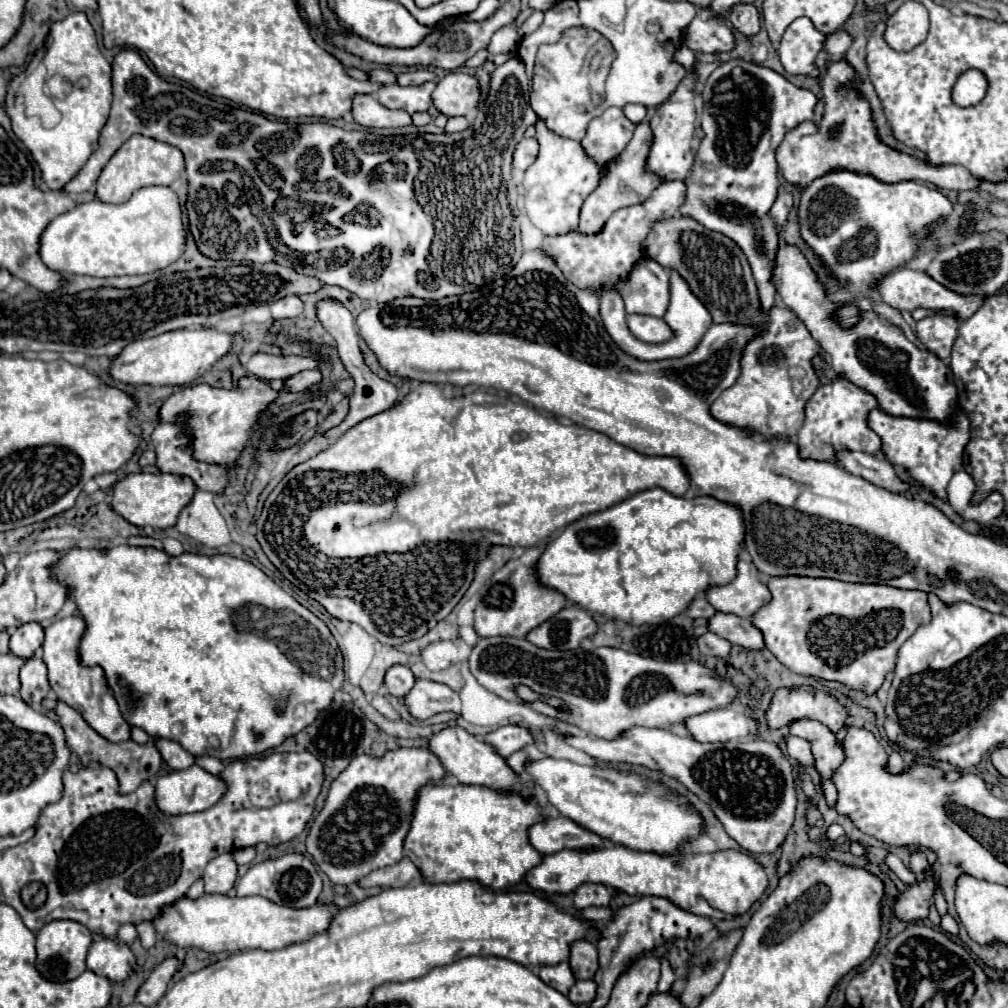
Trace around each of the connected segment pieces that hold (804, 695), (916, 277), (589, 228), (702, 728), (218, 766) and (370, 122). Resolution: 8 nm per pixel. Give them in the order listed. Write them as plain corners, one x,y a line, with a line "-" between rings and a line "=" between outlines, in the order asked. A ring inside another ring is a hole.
808,685
776,689
772,695
772,701
770,701
770,707
766,709
766,715
764,715
766,725
770,729
786,727
786,725
790,725
790,721
796,721
796,719
816,719
818,723
824,723
830,731
838,731
844,725
846,717
848,717
848,709
838,701
836,695
816,691
814,687
808,687
=
900,267
900,269
894,269
890,271
886,277
882,277
880,281
876,281
874,289
878,291
878,295
882,297
882,301
890,307
896,307
896,309
906,309
906,311
912,311
916,307
926,307
926,309
950,309
954,311
960,319
968,319
980,305
982,305
982,299
980,297
966,297
966,295
958,295
946,287
942,287
940,283
936,283
934,279
930,279
924,271
914,271
914,269
908,269
908,267
=
642,121
640,125
636,125
634,137
630,139
628,147
612,163
606,165
606,173
602,175
600,185
586,197
586,201
582,205
582,211
580,211
580,233
584,233
584,235
600,233
604,223
610,219
610,215
614,211
618,211
620,207
644,203
644,199
648,199
654,193
654,189
662,183
660,177
644,171
644,163
646,163
646,157
648,157
650,143
652,143
650,125
648,125
648,121
=
718,709
692,715
684,721
684,725
688,733
700,743
722,743
728,739
746,737
748,733
756,733
754,719
732,709
=
202,756
196,759
196,764
212,774
219,774
224,769
224,764
215,757
=
356,95
352,105
352,115
360,125
374,127
374,129
412,125
412,117
406,111
386,109
376,101
374,95

